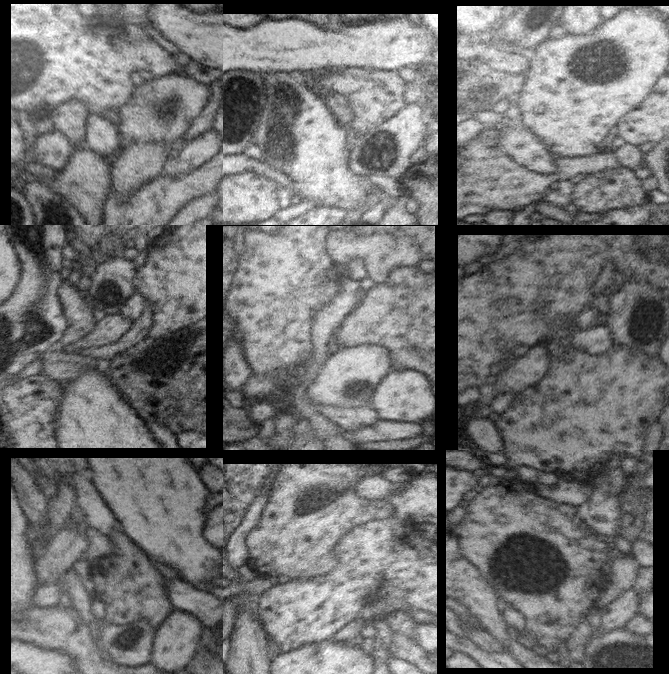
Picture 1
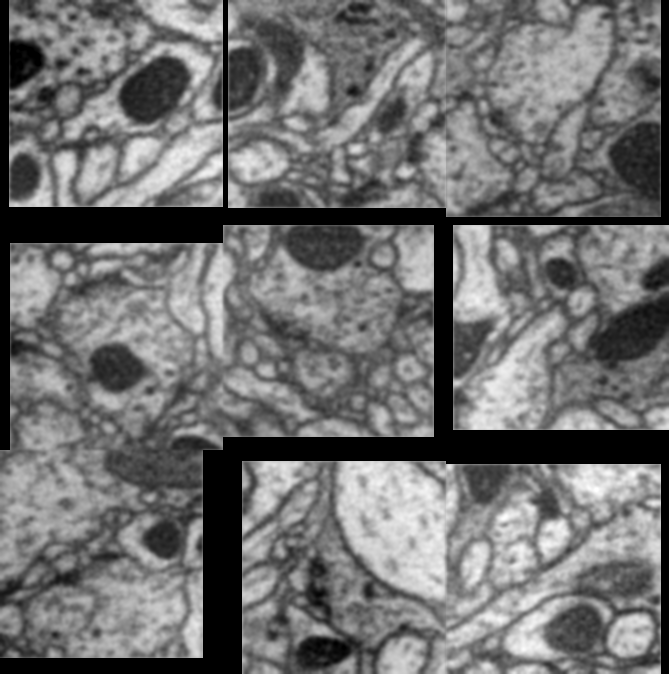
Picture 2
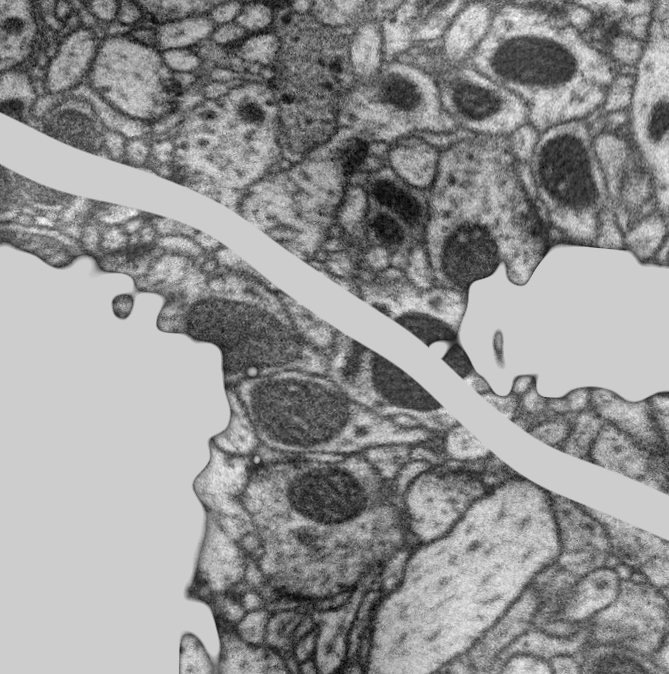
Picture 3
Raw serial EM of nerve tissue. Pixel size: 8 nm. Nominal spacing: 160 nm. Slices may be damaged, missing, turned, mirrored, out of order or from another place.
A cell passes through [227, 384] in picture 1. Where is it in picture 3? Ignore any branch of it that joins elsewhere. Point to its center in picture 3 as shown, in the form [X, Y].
[420, 273]

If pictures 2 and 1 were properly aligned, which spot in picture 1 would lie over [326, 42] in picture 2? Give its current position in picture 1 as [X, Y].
[316, 84]

